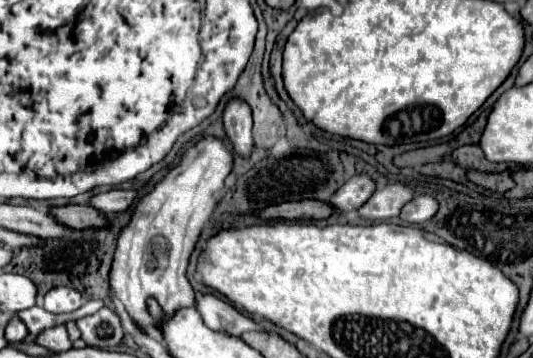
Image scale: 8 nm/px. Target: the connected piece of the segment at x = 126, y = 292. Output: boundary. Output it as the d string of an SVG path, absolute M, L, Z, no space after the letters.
M203 137L195 147L187 149L179 165L155 183L155 187L135 205L129 223L121 229L109 271L111 297L119 299L131 321L143 331L151 327L159 329L159 321L149 315L147 299L155 299L165 317L173 317L179 309L195 307L195 291L185 277L187 261L203 225L217 207L215 195L223 189L231 169L231 149L217 137Z

